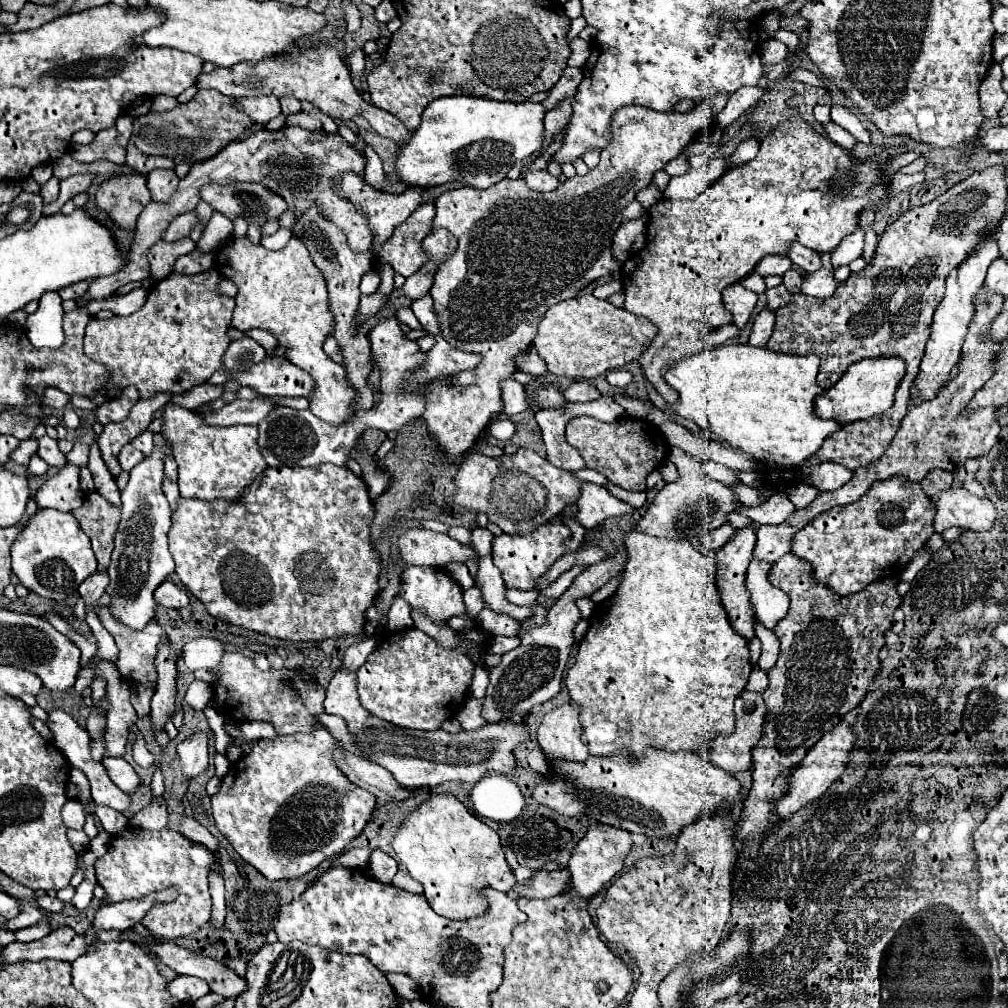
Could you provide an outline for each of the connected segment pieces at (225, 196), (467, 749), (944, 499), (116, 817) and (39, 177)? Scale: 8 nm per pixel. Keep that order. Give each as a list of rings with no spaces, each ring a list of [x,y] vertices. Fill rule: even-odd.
[[[211,183],[201,189],[201,197],[231,221],[243,217],[247,223],[259,227],[263,227],[267,219],[277,221],[287,209],[287,203],[279,199],[279,195],[257,183],[237,183],[227,187]]]
[[[375,637],[359,641],[345,651],[345,659],[341,669],[335,671],[329,687],[325,689],[323,709],[329,715],[339,715],[347,721],[349,731],[357,739],[357,747],[369,755],[369,759],[381,767],[385,767],[403,787],[419,789],[419,787],[435,787],[449,781],[477,783],[483,775],[495,771],[503,775],[511,775],[515,771],[513,749],[529,739],[523,721],[503,719],[499,723],[487,723],[475,731],[461,729],[459,733],[447,733],[443,729],[437,731],[403,731],[383,719],[375,719],[365,707],[359,703],[357,695],[357,677],[355,671],[365,663],[367,655],[377,647]]]
[[[951,487],[941,491],[935,513],[935,531],[943,533],[949,527],[961,527],[975,533],[991,531],[999,519],[993,503],[969,493],[963,487]]]
[[[97,805],[97,811],[95,811],[97,819],[101,821],[101,827],[109,833],[109,835],[119,835],[125,827],[127,827],[127,817],[125,815],[119,815],[117,811],[107,811],[103,807]]]
[[[45,163],[43,167],[35,167],[35,171],[31,173],[31,177],[33,177],[39,185],[45,185],[45,183],[51,179],[51,175],[53,175],[53,171],[51,171],[51,165],[49,165],[49,163]]]

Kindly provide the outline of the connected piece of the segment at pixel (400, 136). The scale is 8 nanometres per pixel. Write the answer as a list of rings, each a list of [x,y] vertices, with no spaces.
[[[329,45],[319,47],[319,49],[309,49],[301,51],[295,47],[295,51],[287,59],[265,59],[259,63],[237,63],[235,67],[215,67],[211,73],[201,73],[195,81],[199,89],[217,89],[223,95],[229,97],[261,97],[261,95],[293,95],[297,99],[307,99],[315,103],[323,113],[329,117],[339,117],[339,119],[351,119],[355,115],[363,115],[375,133],[381,137],[393,139],[397,145],[405,145],[413,131],[405,129],[399,119],[385,111],[367,111],[367,101],[359,95],[359,91],[351,83],[349,69],[345,63],[339,59],[337,51]]]

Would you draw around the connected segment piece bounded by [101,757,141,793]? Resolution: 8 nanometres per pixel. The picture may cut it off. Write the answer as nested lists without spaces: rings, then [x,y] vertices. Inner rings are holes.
[[[109,757],[109,759],[103,759],[101,763],[103,763],[103,767],[107,769],[107,775],[115,781],[115,785],[117,785],[121,791],[133,793],[133,791],[141,785],[139,775],[135,773],[135,769],[133,769],[125,759]]]

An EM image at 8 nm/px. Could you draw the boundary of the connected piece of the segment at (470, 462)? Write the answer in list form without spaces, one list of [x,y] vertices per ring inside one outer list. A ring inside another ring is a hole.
[[[521,447],[517,453],[503,455],[501,459],[471,453],[455,477],[455,503],[485,513],[503,533],[525,533],[551,521],[567,503],[575,503],[579,499],[579,485],[581,481],[569,471],[553,467],[545,457],[539,457],[531,449]]]

